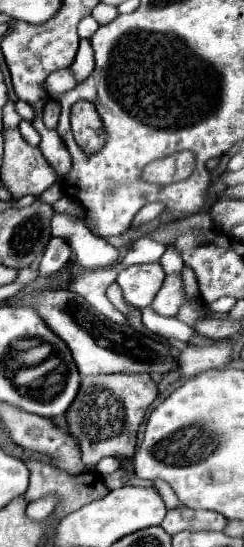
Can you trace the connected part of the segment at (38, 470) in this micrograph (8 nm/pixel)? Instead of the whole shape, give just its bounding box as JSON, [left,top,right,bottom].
[23,458,107,520]

